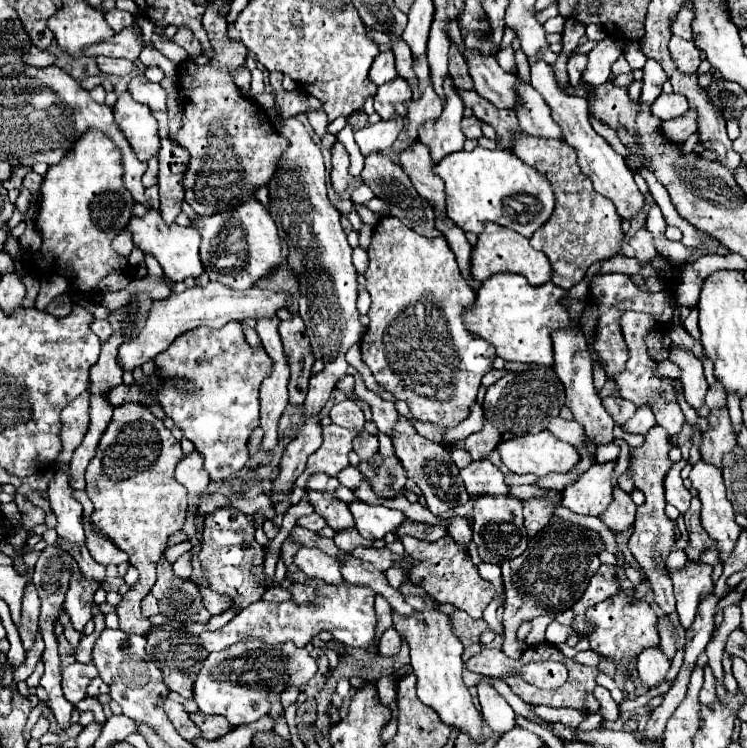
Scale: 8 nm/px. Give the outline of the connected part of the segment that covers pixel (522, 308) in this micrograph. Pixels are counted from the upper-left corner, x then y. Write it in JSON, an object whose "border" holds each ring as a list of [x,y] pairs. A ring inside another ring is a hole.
{"border":[[[500,273],[482,283],[474,305],[464,313],[464,321],[470,331],[494,345],[498,357],[506,361],[552,367],[552,333],[558,329],[574,329],[578,325],[570,317],[568,307],[562,303],[566,297],[568,291],[552,281],[534,287],[522,275]]]}

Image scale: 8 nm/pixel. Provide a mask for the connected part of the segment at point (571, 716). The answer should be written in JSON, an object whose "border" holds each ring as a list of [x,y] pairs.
{"border":[[[532,705],[534,713],[548,722],[561,722],[577,728],[584,720],[585,714],[572,708],[551,708],[544,705]]]}

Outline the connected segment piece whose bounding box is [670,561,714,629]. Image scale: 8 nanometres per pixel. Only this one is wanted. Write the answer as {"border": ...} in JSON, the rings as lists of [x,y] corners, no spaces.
{"border":[[[690,561],[686,563],[686,567],[682,571],[670,573],[672,583],[674,583],[674,597],[676,597],[676,609],[678,609],[678,617],[684,629],[690,629],[690,625],[694,623],[698,609],[700,609],[700,601],[712,593],[714,583],[712,583],[712,567],[710,565],[690,565]]]}

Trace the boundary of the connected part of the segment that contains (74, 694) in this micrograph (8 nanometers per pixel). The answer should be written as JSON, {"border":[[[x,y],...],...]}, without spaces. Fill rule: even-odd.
{"border":[[[70,663],[66,669],[62,669],[62,689],[66,699],[76,705],[78,701],[82,701],[86,697],[86,687],[90,683],[90,679],[98,677],[96,665],[90,663]]]}

